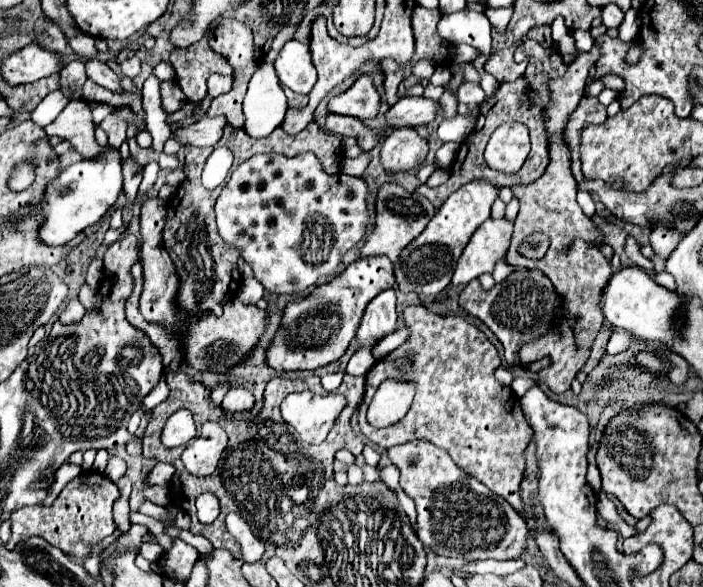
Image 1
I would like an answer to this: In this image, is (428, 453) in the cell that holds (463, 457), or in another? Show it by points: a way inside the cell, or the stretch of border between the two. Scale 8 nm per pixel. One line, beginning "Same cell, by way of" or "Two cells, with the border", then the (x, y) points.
Two cells, with the border (403, 444), (411, 440), (430, 440), (435, 446), (444, 448), (453, 459), (453, 462), (463, 472), (479, 480)

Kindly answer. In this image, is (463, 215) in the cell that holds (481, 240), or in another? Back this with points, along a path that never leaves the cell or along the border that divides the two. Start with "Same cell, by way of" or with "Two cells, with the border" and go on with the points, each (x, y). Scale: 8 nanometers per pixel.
Two cells, with the border (452, 283), (454, 267), (459, 261), (461, 254), (465, 251), (473, 232), (478, 227), (481, 227), (485, 220), (491, 217)

